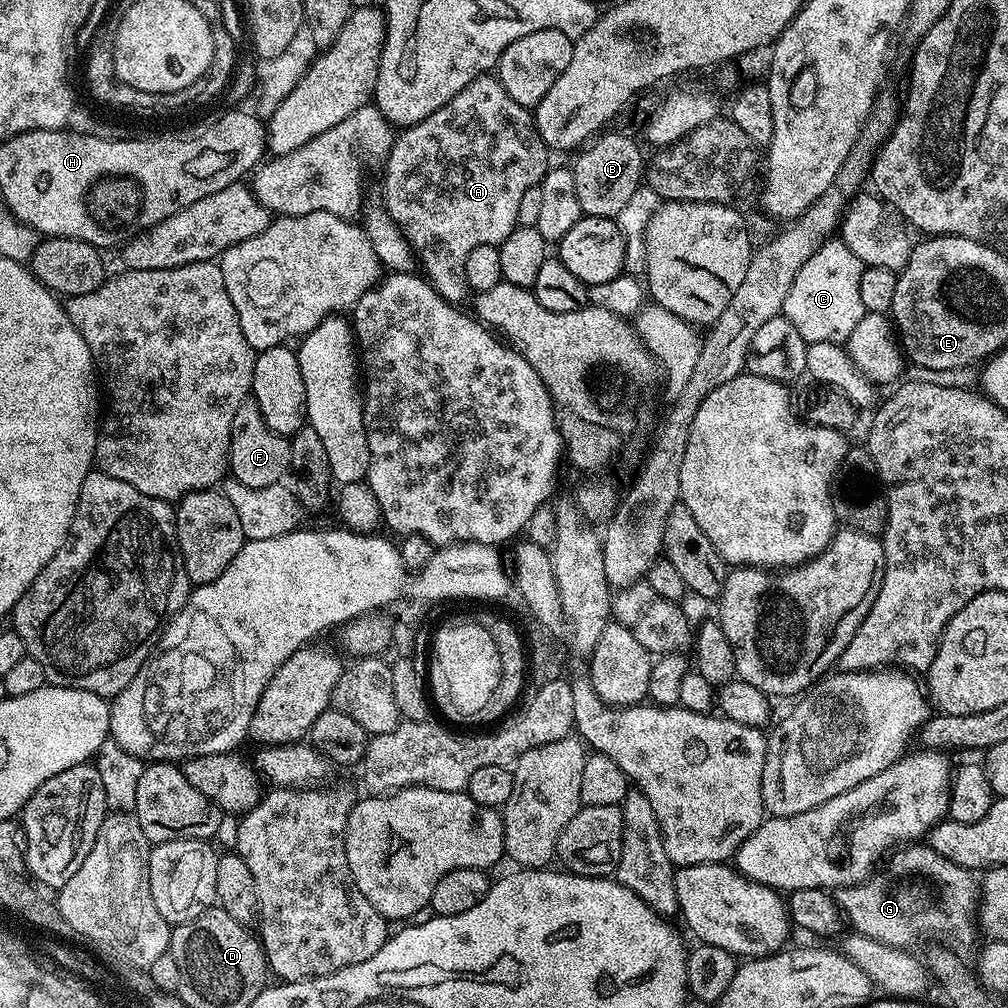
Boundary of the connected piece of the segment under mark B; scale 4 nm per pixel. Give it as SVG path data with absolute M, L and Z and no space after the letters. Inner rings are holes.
M607 132L597 135L579 153L581 156L577 158L576 164L571 165L580 211L585 216L619 217L622 206L630 202L634 190L641 188L642 177L646 172L646 156L644 160L639 146L620 132Z

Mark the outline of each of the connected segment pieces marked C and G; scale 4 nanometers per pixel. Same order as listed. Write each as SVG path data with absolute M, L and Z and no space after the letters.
M840 238L825 240L822 247L817 249L798 270L798 274L790 286L790 294L786 294L782 314L790 322L794 322L794 330L798 330L798 334L802 334L802 338L808 345L814 342L834 342L843 345L848 341L864 312L862 298L858 294L858 282L861 280L864 270L863 262L850 252Z
M912 842L907 846L900 846L895 849L896 856L889 855L888 868L896 876L876 876L877 874L869 875L868 879L858 883L858 884L849 884L846 888L841 888L835 893L834 899L836 903L842 909L842 916L845 921L848 920L852 923L851 927L863 934L866 938L870 938L874 942L882 942L886 946L894 946L895 948L903 948L905 950L920 950L923 944L936 944L937 949L947 950L955 954L965 954L976 944L976 924L978 928L978 916L976 920L976 903L979 905L982 900L982 888L978 883L977 877L976 880L971 871L962 866L958 866L954 862L950 862L946 858L942 858L942 854L938 854L934 851L933 848L929 848L927 843L924 842Z

